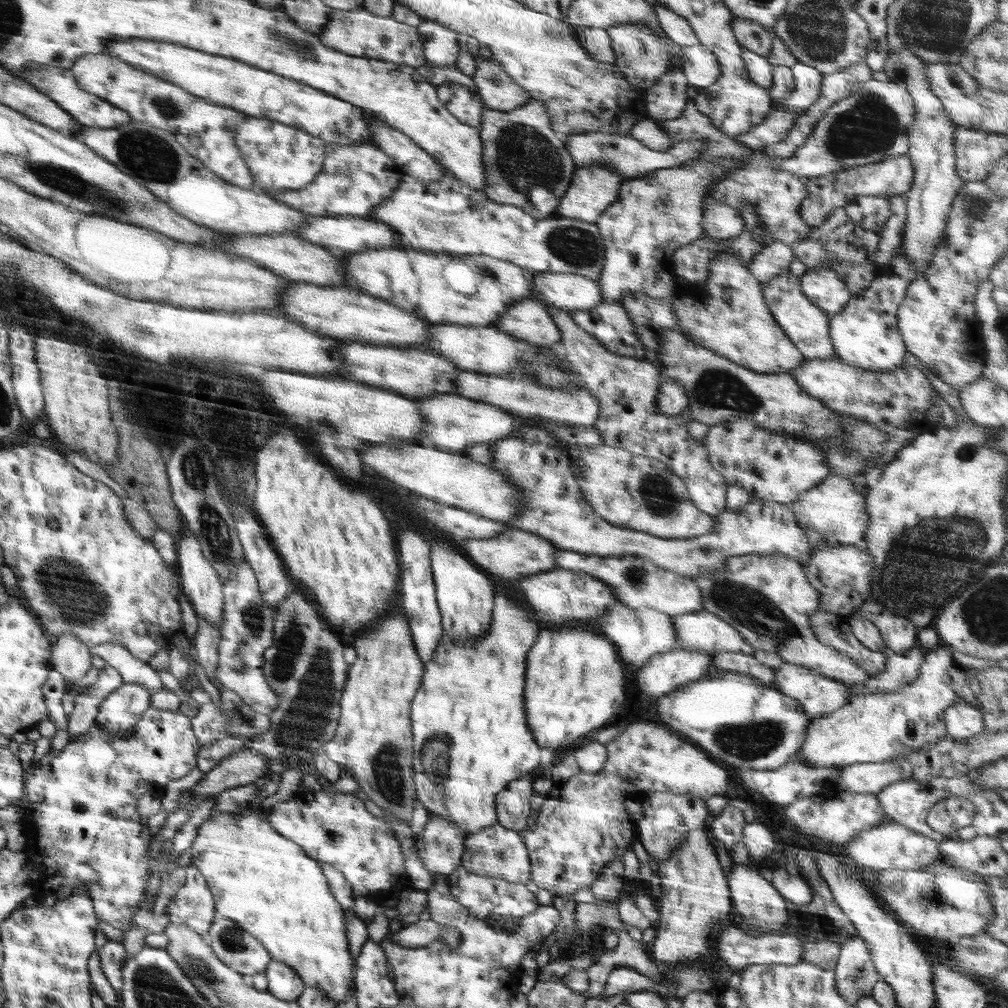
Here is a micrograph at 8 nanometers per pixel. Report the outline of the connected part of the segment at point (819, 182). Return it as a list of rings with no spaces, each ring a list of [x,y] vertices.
[[[901,154],[879,163],[856,166],[848,170],[836,170],[836,172],[824,174],[824,176],[806,177],[804,184],[808,189],[808,196],[800,204],[800,217],[808,225],[817,227],[822,225],[830,214],[834,214],[834,209],[842,211],[848,200],[854,197],[884,195],[890,198],[900,195],[902,192],[907,193],[912,182],[914,182],[914,167],[907,154]]]

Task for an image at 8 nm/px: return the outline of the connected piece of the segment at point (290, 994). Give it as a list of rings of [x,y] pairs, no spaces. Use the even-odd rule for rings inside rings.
[[[272,959],[265,970],[268,979],[268,992],[275,998],[286,1000],[287,1002],[296,1002],[302,995],[304,983],[298,973],[294,973],[294,967]]]

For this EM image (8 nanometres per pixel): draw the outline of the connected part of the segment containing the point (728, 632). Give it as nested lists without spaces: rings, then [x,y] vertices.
[[[692,611],[674,615],[676,648],[694,647],[710,653],[743,652],[753,654],[754,647],[722,618],[710,611]]]

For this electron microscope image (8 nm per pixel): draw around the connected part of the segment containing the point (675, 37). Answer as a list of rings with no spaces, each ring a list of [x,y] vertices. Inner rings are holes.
[[[658,2],[654,4],[653,9],[662,30],[670,40],[676,42],[680,47],[693,46],[699,43],[694,29],[682,15],[676,14],[676,12]]]

